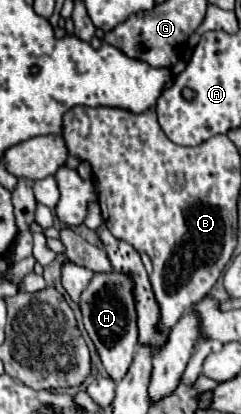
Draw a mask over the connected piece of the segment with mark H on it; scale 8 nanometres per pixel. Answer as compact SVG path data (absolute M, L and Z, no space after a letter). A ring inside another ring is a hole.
M118 272L110 274L94 274L94 280L90 280L90 288L82 294L82 316L84 326L88 330L88 336L92 338L98 356L104 364L104 370L114 382L120 382L132 360L138 346L138 328L136 328L136 312L134 312L134 298L132 298L132 286L130 276L122 276Z

